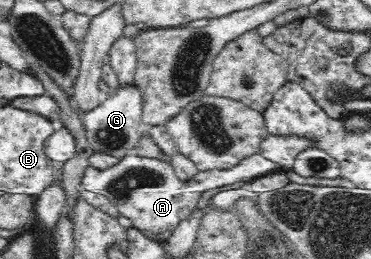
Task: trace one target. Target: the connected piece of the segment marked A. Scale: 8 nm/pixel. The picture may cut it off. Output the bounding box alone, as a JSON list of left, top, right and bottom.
[82,154,278,241]

